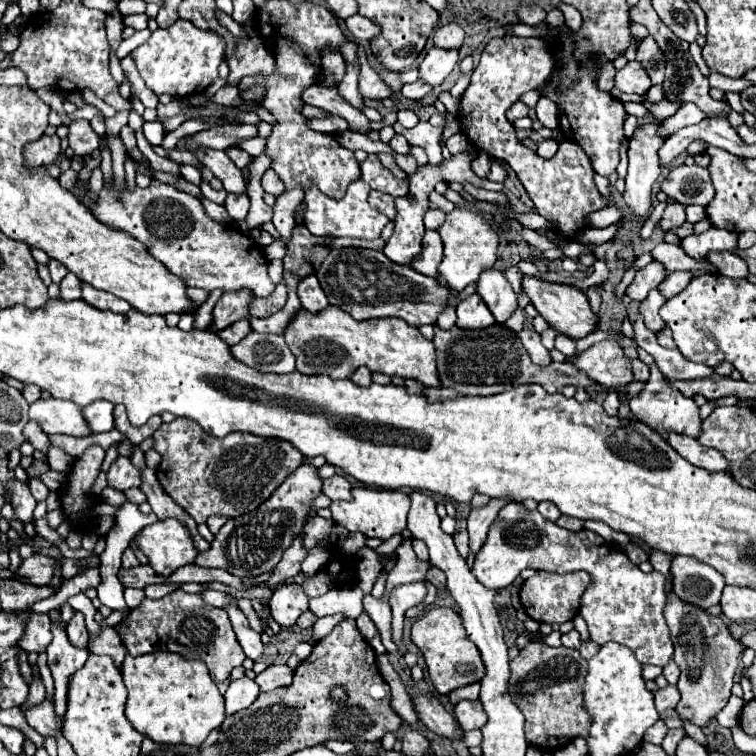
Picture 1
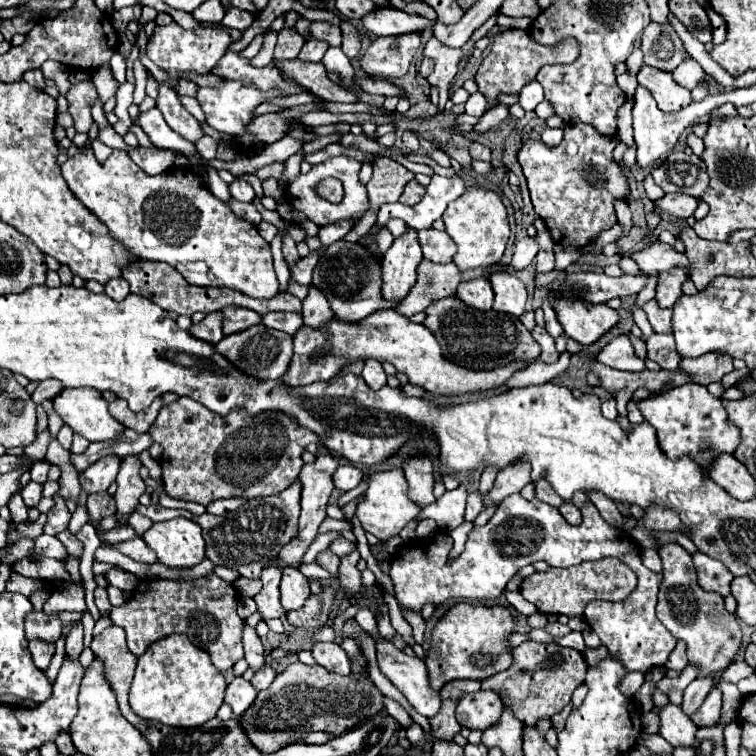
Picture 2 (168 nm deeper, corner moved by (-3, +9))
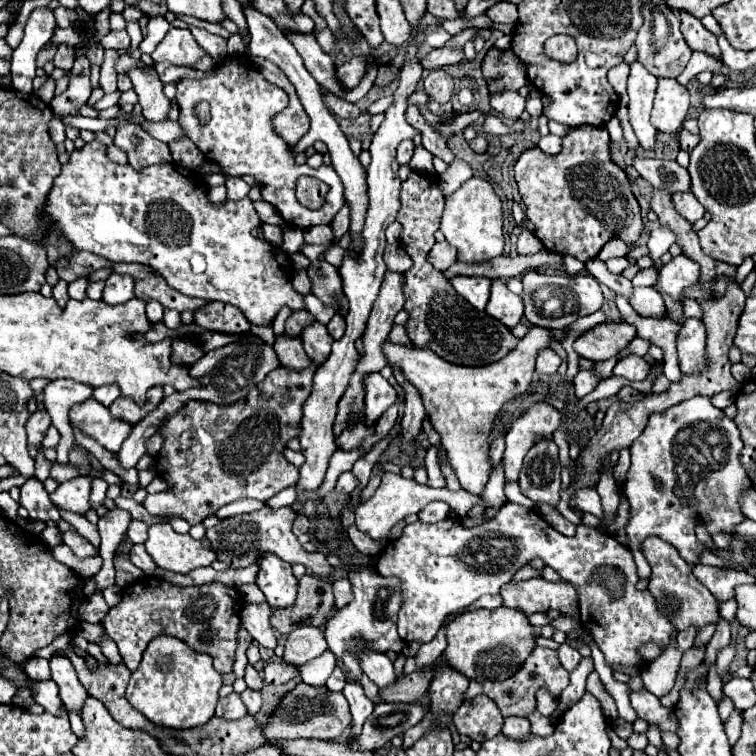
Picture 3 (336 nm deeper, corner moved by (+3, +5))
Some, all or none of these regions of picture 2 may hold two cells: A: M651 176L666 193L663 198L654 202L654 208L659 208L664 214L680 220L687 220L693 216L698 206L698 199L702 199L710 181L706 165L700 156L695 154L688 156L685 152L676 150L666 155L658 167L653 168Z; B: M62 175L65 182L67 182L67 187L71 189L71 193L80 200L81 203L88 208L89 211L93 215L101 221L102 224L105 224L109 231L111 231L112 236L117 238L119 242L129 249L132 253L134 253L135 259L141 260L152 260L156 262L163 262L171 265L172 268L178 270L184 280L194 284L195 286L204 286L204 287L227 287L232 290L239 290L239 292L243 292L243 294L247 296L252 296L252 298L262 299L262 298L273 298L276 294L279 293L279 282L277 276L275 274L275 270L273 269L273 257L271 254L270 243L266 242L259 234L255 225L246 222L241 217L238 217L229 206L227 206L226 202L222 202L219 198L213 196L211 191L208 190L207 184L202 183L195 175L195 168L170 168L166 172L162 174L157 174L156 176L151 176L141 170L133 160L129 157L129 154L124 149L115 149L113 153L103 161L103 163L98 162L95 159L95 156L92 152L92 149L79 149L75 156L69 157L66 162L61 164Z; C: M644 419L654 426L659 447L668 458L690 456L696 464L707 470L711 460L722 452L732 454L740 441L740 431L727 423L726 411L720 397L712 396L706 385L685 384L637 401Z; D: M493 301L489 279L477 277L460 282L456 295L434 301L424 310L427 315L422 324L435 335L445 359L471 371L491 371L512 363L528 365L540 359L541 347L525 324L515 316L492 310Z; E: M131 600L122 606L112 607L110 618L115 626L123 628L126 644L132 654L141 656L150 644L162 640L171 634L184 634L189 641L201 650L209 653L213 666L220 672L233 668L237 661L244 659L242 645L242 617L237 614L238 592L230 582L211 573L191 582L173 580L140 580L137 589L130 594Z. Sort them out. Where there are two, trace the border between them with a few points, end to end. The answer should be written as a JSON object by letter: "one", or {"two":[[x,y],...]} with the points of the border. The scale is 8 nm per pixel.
{"A":{"two":[[666,193],[686,193],[697,199]]},"B":"one","C":"one","D":{"two":[[455,295],[471,307],[480,310],[491,310]]},"E":"one"}

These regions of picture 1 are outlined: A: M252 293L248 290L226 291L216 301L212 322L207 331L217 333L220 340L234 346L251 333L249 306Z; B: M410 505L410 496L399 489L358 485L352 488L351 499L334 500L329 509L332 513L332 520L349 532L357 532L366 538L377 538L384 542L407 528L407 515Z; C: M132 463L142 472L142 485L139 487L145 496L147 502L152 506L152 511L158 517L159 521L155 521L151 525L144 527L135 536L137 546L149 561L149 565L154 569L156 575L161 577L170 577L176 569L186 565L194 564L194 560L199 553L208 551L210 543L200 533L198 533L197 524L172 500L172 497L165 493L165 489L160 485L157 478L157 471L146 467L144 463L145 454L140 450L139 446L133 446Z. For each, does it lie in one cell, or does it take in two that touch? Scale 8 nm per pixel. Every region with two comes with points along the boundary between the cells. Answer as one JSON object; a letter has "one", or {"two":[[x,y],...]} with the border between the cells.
{"A":{"two":[[248,318],[243,316],[217,333]]},"B":"one","C":{"two":[[159,520],[170,517],[179,520],[188,530],[192,543],[198,551]]}}

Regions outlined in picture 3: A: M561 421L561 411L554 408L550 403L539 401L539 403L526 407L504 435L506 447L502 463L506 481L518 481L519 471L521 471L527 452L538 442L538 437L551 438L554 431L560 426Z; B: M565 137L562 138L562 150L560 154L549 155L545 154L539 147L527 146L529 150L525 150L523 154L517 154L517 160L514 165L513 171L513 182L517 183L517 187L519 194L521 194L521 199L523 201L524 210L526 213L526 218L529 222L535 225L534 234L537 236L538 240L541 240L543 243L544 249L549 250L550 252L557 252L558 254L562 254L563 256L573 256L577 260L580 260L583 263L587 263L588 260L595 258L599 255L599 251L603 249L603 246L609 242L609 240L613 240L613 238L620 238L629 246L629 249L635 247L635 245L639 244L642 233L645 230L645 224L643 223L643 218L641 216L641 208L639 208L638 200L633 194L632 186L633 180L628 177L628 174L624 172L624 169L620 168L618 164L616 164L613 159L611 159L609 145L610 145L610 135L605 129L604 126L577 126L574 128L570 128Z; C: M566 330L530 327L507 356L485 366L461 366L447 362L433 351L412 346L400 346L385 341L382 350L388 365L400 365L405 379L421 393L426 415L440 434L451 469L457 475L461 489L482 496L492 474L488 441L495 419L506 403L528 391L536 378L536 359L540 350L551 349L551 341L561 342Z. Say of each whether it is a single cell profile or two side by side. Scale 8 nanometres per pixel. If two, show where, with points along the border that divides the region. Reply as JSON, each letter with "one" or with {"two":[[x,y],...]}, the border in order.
{"A":"one","B":"one","C":"one"}

